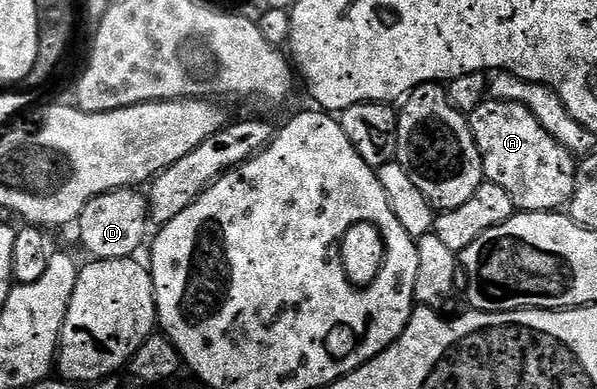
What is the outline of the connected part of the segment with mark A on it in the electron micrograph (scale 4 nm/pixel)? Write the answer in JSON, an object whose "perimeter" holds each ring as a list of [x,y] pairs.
{"perimeter":[[[486,100],[467,117],[481,153],[486,179],[499,184],[499,188],[511,196],[518,211],[557,212],[568,207],[575,192],[578,159],[535,120],[526,106]]]}

